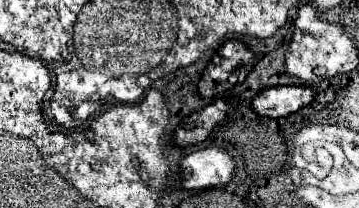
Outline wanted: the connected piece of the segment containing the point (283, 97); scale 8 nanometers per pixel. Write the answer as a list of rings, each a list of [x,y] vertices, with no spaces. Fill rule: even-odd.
[[[303,85],[271,87],[267,91],[261,91],[259,97],[251,103],[251,107],[265,117],[273,117],[273,119],[287,117],[313,103],[315,95],[317,95],[315,87],[303,87]]]

